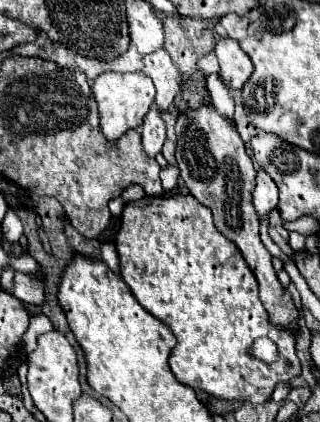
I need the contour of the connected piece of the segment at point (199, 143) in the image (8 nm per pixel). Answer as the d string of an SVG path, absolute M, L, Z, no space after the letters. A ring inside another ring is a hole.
M204 105L196 111L178 115L176 135L176 165L180 167L180 177L186 183L188 191L198 199L198 203L212 209L216 229L226 235L226 239L236 243L236 247L242 251L248 267L258 279L260 299L270 313L270 323L298 335L300 311L294 307L290 293L280 285L272 267L272 255L266 251L258 235L258 213L252 205L256 169L252 165L252 159L244 151L244 141L240 139L236 127L228 119L220 117L212 105Z

